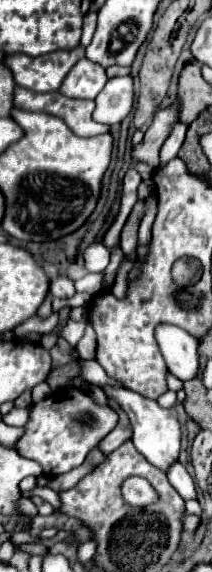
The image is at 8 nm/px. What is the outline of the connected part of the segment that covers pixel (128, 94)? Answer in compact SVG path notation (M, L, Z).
M133 75L107 79L107 85L95 97L97 107L93 111L93 119L105 125L121 123L133 109L133 101L135 101Z

